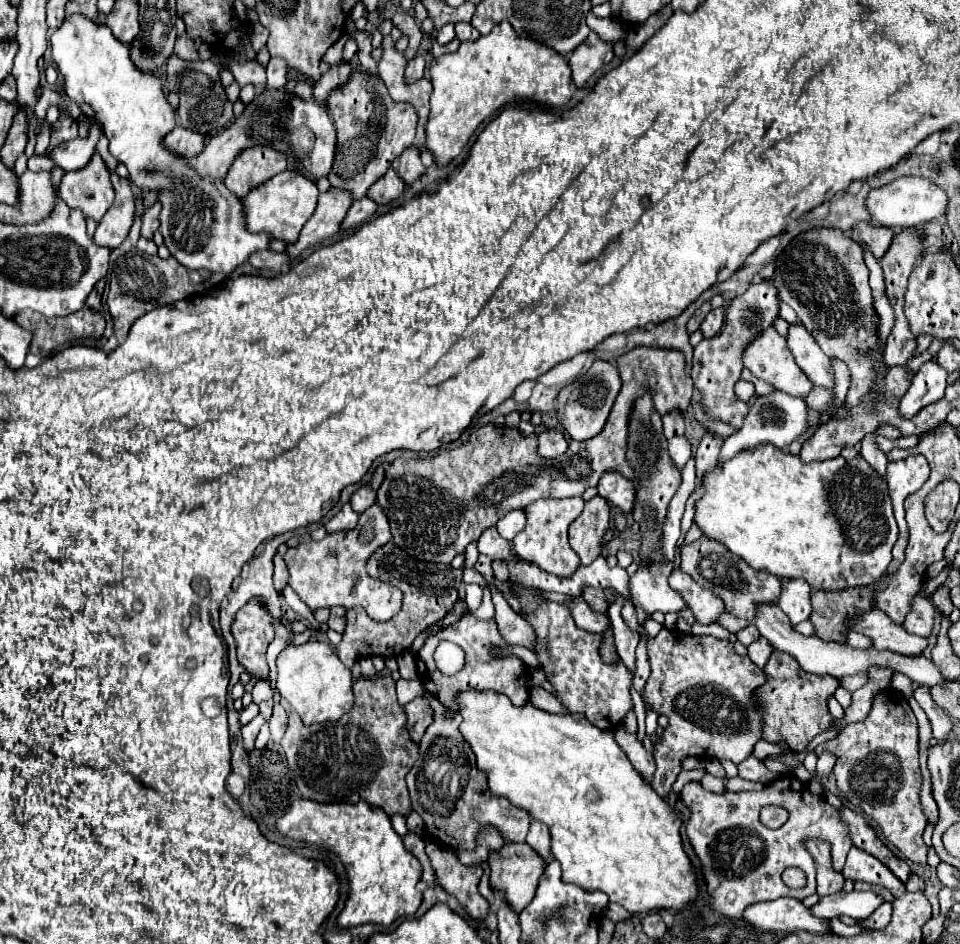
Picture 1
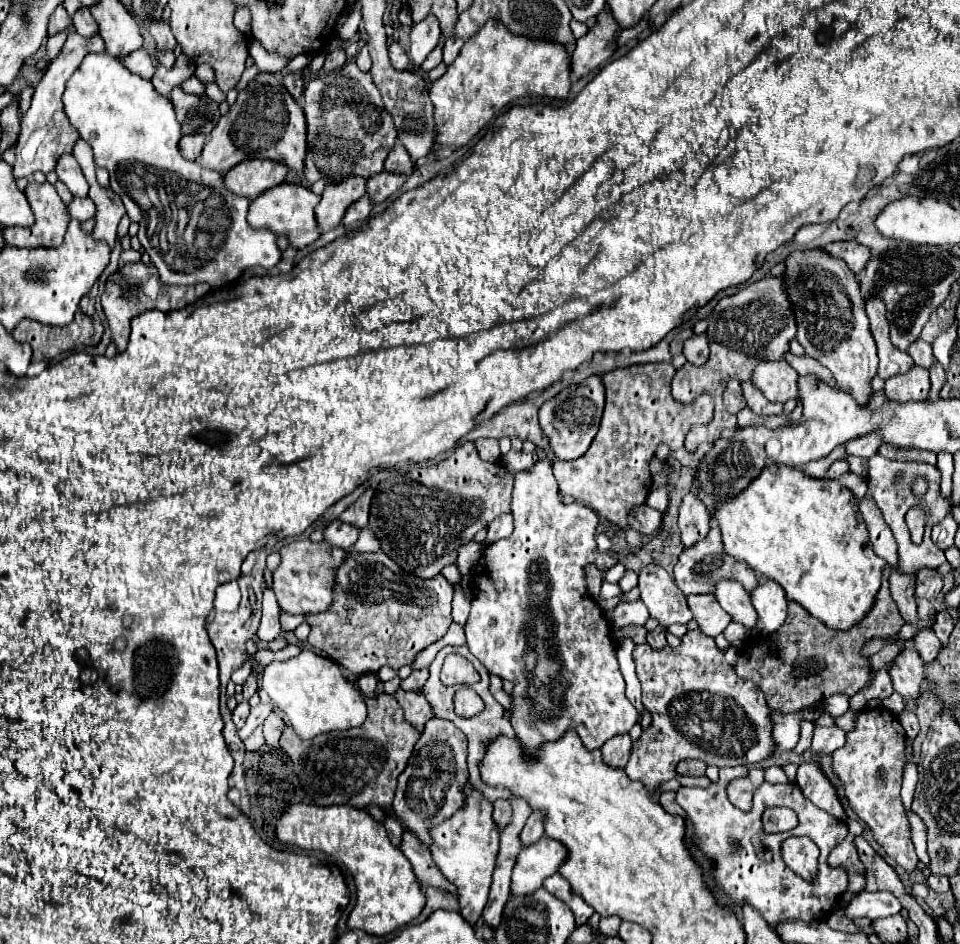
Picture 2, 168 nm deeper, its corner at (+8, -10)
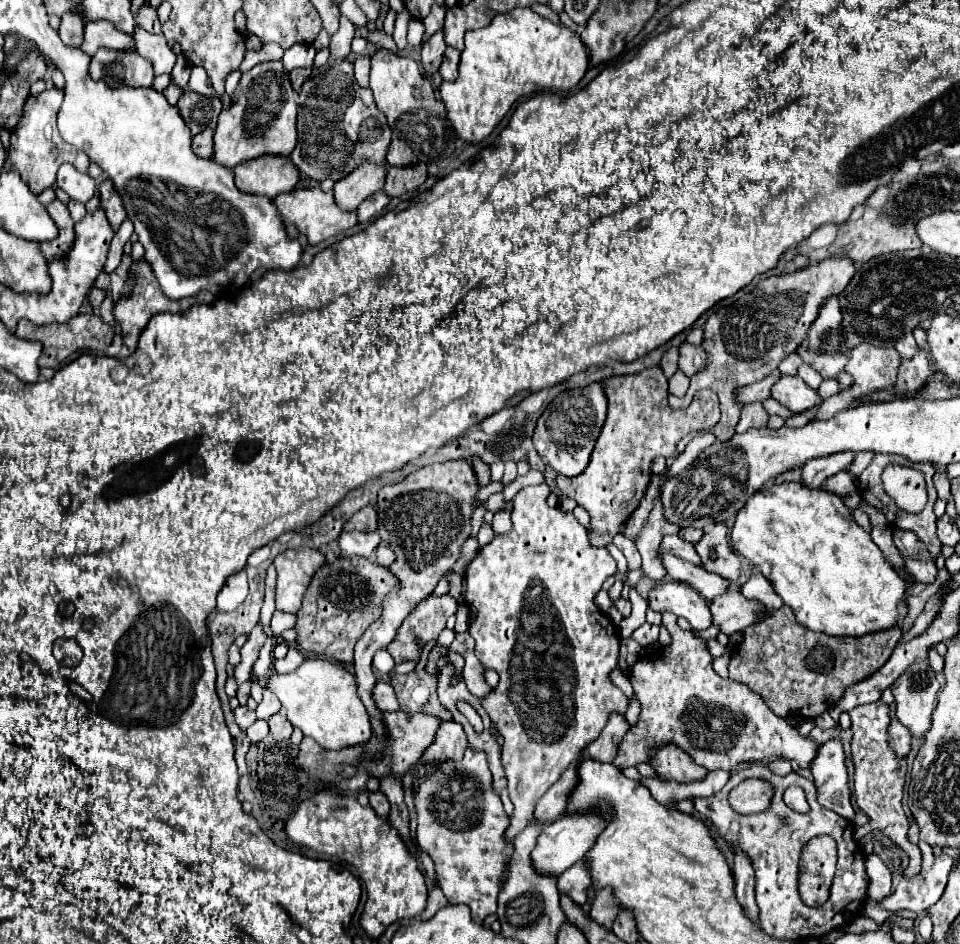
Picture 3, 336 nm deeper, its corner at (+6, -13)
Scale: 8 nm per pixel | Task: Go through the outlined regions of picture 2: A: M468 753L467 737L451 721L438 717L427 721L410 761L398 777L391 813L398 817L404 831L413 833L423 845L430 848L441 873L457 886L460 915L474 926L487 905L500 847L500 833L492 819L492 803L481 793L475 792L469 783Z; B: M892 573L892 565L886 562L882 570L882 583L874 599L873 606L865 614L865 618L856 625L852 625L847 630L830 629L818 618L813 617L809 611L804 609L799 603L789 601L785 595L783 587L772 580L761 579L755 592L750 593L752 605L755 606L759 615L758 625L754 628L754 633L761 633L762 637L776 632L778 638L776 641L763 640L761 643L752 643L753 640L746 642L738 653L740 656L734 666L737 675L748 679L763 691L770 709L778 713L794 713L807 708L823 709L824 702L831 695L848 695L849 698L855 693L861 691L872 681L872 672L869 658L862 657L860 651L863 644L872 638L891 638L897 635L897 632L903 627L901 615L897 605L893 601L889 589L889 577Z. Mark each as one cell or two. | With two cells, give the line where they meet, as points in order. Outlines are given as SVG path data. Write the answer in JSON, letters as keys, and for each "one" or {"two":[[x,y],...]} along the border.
{"A":{"two":[[469,783],[464,788],[465,804],[463,807],[429,831],[432,838],[430,847]]},"B":{"two":[[789,601],[786,618],[776,632]]}}

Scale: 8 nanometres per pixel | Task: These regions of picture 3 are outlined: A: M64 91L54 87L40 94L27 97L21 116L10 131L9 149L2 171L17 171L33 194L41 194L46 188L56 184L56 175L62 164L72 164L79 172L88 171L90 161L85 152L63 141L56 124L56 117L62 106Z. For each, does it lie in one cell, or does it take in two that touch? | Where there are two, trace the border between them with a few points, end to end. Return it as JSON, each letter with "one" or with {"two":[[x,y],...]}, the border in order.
{"A":"one"}

